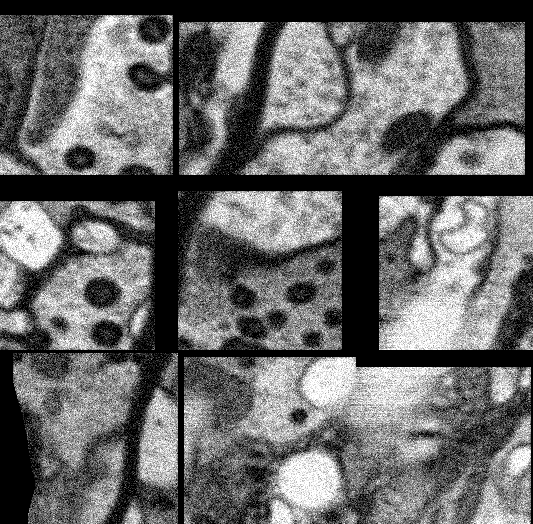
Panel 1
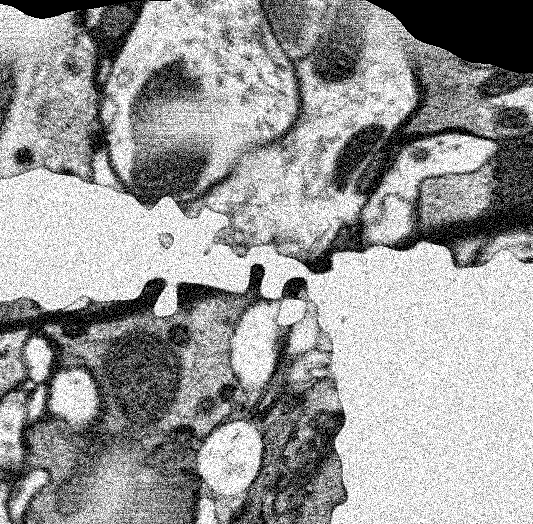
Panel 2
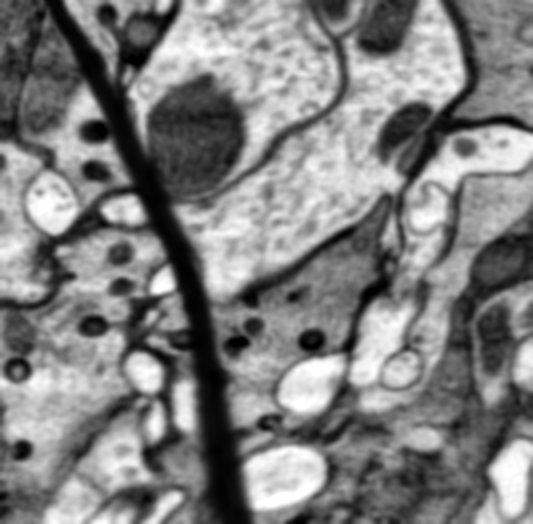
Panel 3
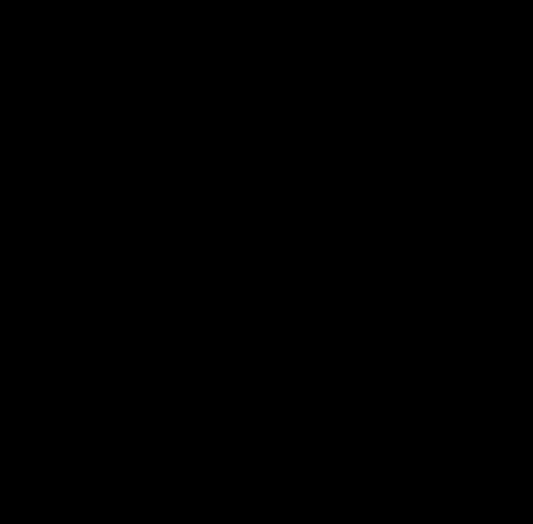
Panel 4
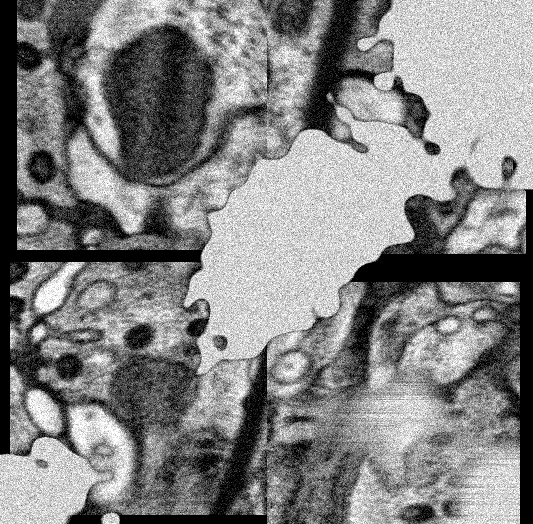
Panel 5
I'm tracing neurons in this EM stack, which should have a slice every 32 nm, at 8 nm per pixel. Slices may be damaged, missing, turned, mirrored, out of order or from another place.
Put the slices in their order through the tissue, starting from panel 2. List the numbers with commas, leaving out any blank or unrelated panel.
2, 3, 5, 1

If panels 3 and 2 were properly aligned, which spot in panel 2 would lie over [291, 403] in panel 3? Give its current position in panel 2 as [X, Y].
[242, 368]

